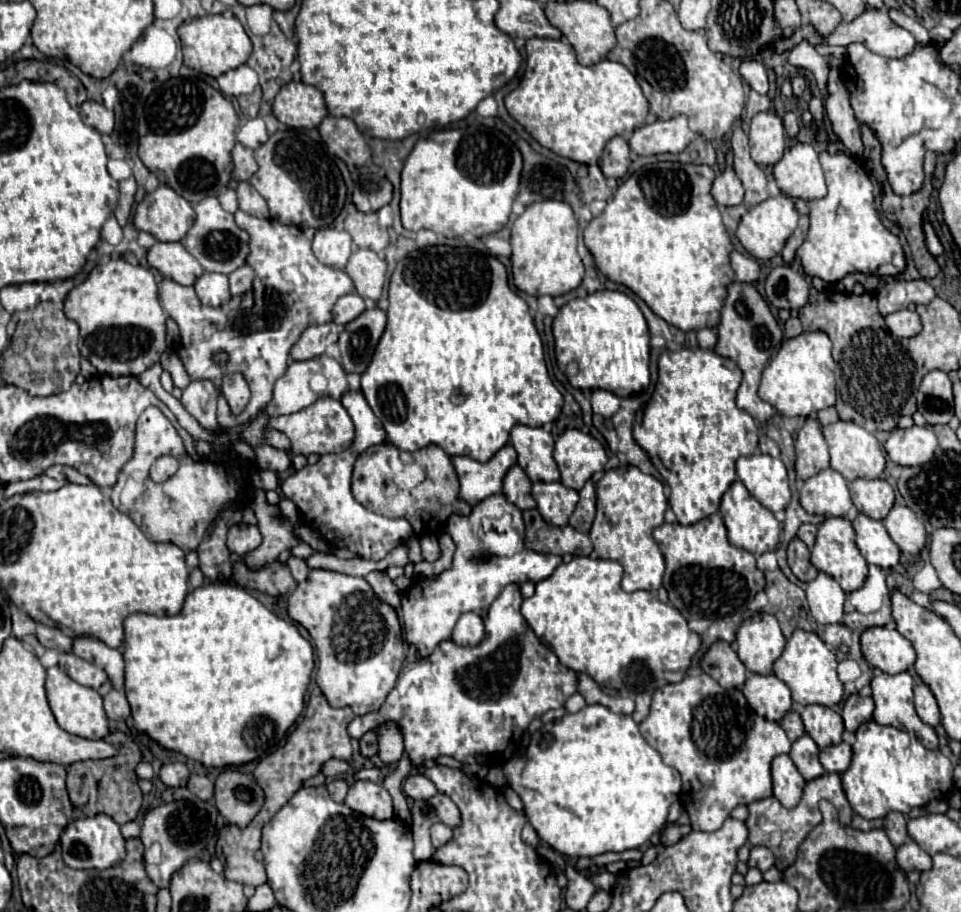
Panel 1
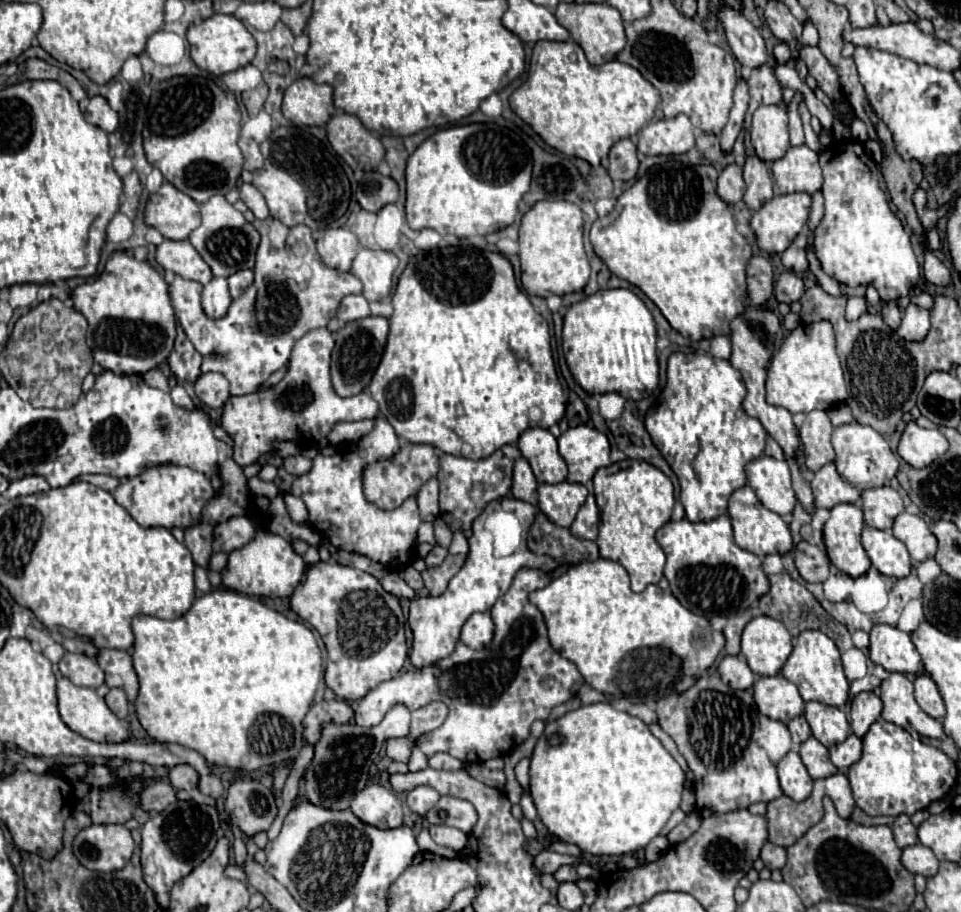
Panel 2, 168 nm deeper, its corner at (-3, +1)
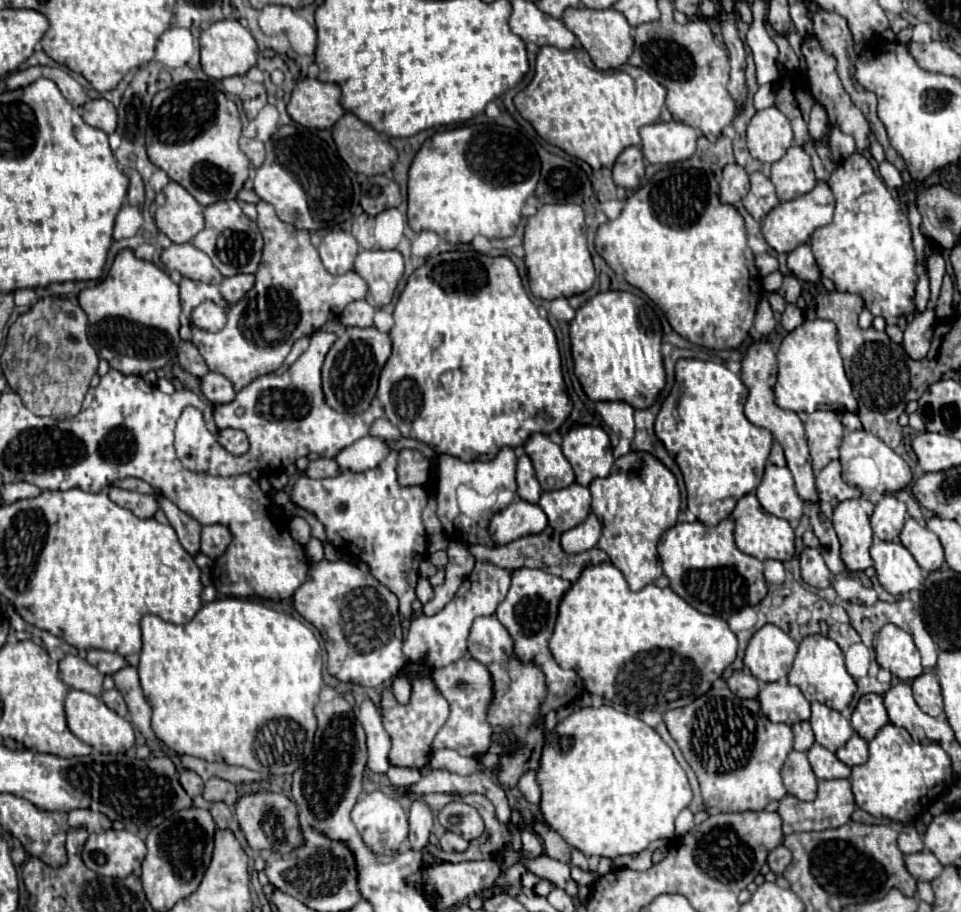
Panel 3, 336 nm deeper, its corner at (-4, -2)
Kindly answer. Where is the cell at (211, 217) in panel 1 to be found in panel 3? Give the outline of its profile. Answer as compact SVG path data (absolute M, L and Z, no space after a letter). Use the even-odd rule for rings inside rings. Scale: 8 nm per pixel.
M218 201L204 209L206 227L192 239L192 245L202 249L222 273L222 277L234 277L238 273L256 273L262 257L262 235L254 221L250 221L240 209L238 201Z

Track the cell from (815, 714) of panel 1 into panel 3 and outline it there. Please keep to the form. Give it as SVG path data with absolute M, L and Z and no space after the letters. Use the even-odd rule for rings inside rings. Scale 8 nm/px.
M812 703L810 725L812 725L816 741L832 753L838 751L842 745L846 745L846 741L854 735L850 721L842 717L842 713L822 703Z

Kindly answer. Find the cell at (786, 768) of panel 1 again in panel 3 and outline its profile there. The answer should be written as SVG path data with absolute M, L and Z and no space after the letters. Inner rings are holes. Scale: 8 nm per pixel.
M792 751L782 767L782 781L790 795L800 801L814 801L816 797L816 775L806 759L806 753Z

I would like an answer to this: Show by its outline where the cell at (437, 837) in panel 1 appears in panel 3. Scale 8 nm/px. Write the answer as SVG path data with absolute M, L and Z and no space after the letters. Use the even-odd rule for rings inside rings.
M446 831L442 837L440 837L440 847L444 849L444 851L466 851L468 849L468 845L470 845L470 841L466 841L466 839L462 839L460 835L456 835L456 833L450 833L450 831Z

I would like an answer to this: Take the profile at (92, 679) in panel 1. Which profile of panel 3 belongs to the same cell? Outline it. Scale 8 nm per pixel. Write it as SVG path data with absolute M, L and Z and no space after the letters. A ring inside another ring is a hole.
M66 655L60 661L60 679L72 689L80 689L92 695L102 693L104 675L80 655Z

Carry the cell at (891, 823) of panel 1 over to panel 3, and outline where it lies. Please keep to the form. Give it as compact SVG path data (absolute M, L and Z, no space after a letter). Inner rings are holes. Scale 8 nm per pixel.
M906 825L898 837L898 847L904 855L910 855L910 853L918 853L924 849L922 845L922 837L918 835L916 827L914 825Z

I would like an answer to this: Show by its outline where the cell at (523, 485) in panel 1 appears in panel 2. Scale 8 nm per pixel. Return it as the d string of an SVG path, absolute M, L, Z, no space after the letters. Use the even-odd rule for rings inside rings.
M519 458L515 462L511 494L517 500L523 500L523 502L529 502L529 504L537 506L537 480L533 476L533 470L531 470L529 462L525 462L525 458Z

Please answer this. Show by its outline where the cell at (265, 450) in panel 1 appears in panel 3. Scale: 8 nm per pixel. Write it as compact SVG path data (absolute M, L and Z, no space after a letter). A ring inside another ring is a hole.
M316 459L316 461L310 461L304 475L318 479L318 477L334 477L334 475L338 475L338 471L340 471L340 467L334 459Z

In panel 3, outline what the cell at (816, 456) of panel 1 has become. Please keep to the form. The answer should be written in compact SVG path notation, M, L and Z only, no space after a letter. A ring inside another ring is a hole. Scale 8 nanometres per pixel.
M834 411L810 413L804 427L806 427L808 447L810 447L812 467L818 473L830 461L838 459L838 447L840 447L842 435L844 435L844 427L836 419Z

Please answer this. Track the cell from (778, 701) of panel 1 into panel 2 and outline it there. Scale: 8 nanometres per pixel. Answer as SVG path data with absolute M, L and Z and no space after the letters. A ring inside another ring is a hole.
M781 674L777 676L761 676L753 684L753 698L759 706L759 712L779 720L789 722L803 714L805 702L797 690L797 686L789 680L785 680Z

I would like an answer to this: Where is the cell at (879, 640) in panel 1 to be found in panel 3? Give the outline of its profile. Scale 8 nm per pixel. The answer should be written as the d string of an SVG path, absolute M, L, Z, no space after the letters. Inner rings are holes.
M884 625L874 643L876 661L882 669L888 669L900 681L912 681L924 673L920 663L920 651L916 649L912 635L896 625Z

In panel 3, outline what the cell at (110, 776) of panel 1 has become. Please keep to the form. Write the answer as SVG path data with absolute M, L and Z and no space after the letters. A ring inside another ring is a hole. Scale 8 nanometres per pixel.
M74 809L68 815L70 827L84 827L88 833L102 833L112 827L112 821L104 813L94 813L90 809Z

